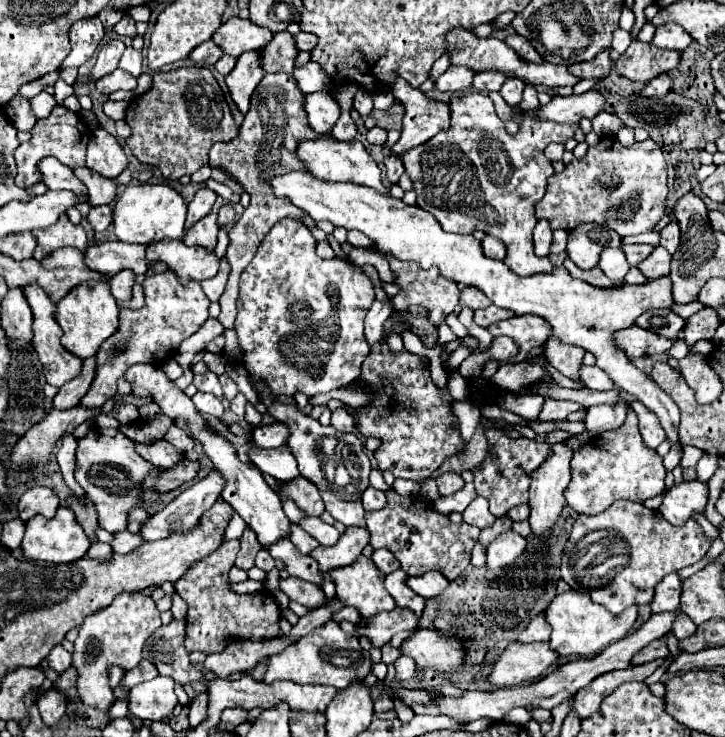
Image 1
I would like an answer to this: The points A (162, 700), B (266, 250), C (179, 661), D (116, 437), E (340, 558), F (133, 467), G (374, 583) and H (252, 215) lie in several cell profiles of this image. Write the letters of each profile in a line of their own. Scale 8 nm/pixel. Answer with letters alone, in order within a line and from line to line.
A
B
C
D F
E
G
H

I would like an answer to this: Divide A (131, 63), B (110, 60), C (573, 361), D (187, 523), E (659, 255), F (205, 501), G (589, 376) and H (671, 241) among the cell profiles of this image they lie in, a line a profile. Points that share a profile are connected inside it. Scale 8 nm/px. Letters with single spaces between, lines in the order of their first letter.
A
B
C
D F
E
G
H

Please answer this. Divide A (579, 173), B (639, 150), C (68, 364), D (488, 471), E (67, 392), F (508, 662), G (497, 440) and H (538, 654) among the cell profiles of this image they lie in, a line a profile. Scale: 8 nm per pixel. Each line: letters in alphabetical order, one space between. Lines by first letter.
A B
C
D G
E
F H

